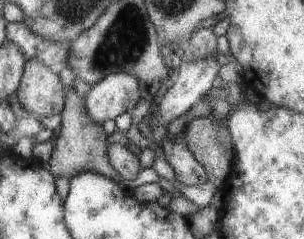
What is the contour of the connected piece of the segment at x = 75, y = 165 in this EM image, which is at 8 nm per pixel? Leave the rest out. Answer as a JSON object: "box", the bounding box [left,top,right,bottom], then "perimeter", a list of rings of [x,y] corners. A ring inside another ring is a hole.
{"box":[46,86,121,182],"perimeter":[[[75,86],[66,90],[66,100],[61,112],[61,127],[55,132],[57,142],[46,166],[55,176],[65,176],[65,178],[71,179],[71,176],[75,176],[79,172],[91,170],[91,172],[103,174],[103,176],[119,182],[121,180],[119,173],[111,166],[107,154],[111,139],[103,128],[104,124],[91,120],[91,116],[87,114],[87,108],[85,108],[85,96],[87,95],[87,93],[78,92]]]}

